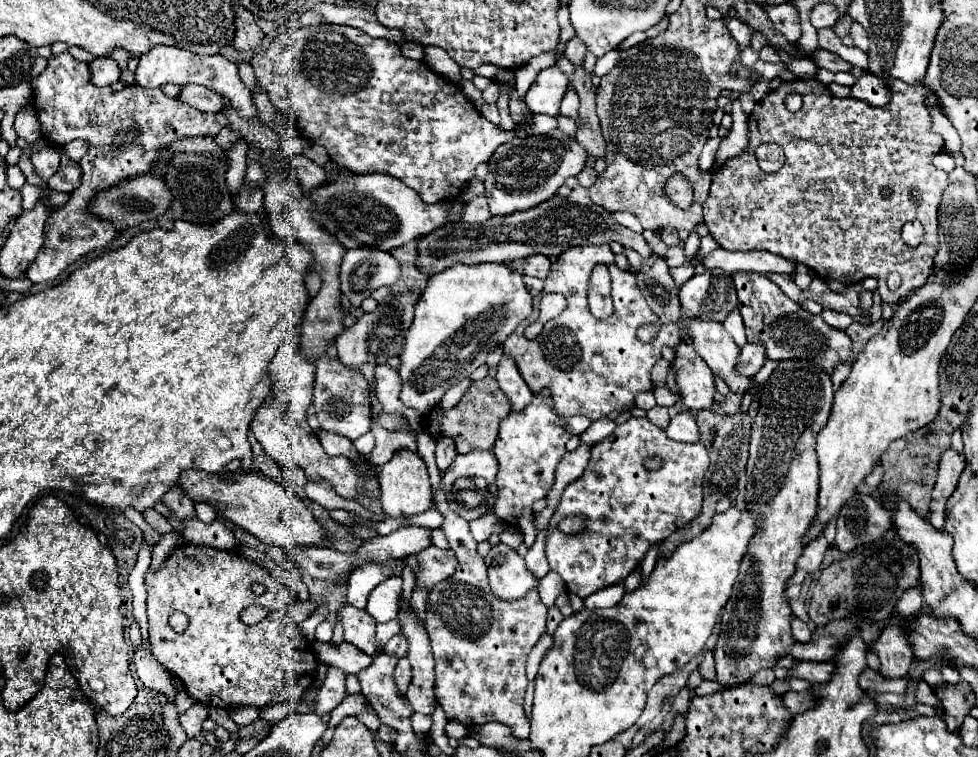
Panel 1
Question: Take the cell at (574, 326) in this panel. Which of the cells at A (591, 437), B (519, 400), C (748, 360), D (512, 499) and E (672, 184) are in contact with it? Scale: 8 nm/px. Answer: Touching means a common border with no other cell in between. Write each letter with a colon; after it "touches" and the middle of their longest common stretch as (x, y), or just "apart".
A: touches (599, 418)
B: touches (519, 373)
C: apart
D: touches (556, 412)
E: apart

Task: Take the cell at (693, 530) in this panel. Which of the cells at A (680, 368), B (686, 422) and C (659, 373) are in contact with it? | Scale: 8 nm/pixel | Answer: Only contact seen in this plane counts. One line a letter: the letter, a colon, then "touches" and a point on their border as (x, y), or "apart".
A: touches (703, 409)
B: touches (697, 426)
C: apart

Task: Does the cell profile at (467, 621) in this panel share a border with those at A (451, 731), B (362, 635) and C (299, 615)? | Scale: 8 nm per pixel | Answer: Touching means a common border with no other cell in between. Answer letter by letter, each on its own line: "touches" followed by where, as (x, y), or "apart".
A: touches (460, 722)
B: apart
C: apart

